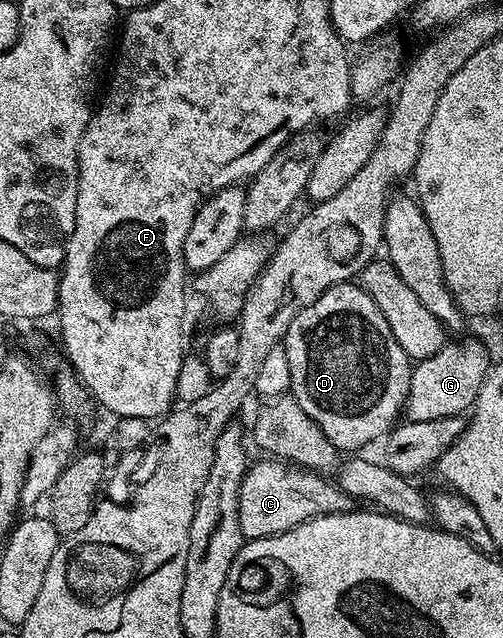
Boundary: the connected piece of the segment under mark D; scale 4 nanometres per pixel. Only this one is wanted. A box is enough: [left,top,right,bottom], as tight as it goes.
[284,281,412,451]

